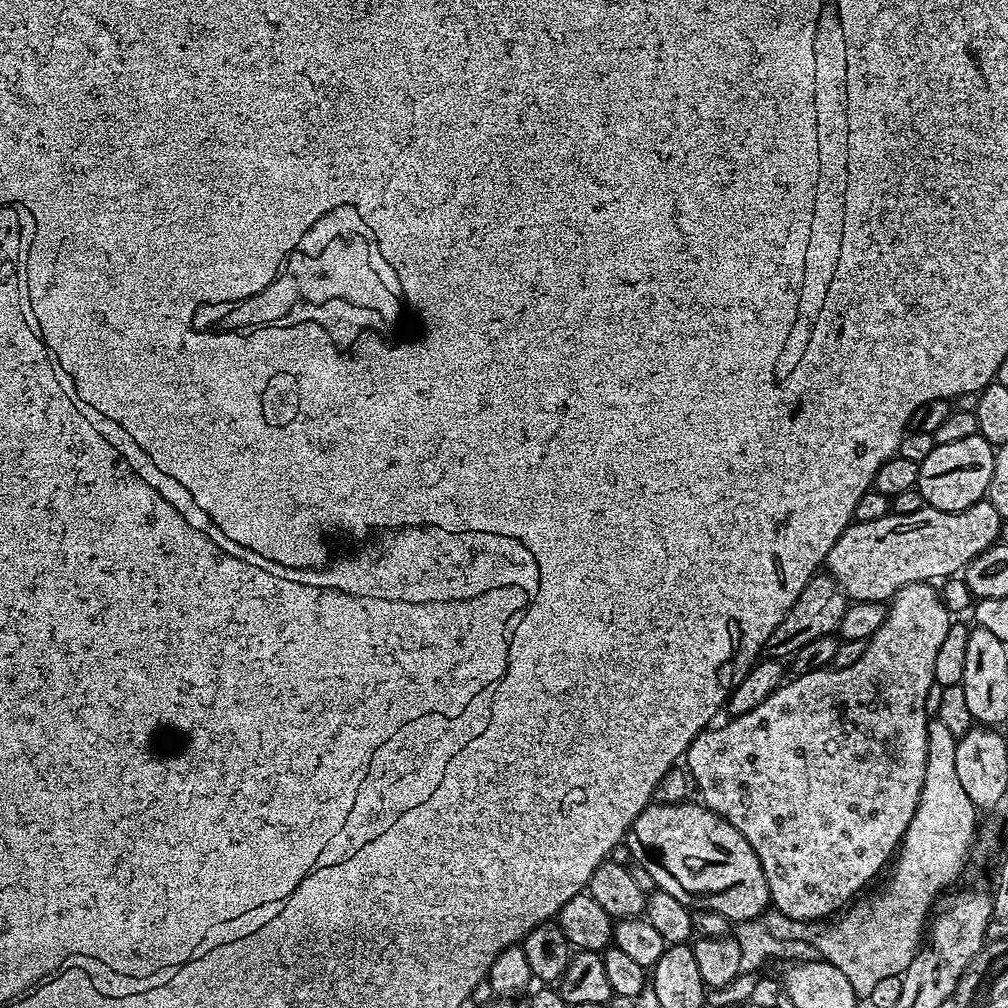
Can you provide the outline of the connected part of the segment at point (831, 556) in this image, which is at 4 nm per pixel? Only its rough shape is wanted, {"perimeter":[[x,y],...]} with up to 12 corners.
{"perimeter":[[988,500],[853,522],[827,571],[852,602],[955,577],[1000,539]]}

